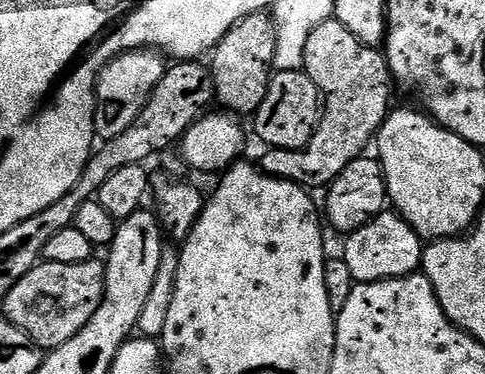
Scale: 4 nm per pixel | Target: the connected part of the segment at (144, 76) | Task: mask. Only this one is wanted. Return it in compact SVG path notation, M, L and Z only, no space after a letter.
M149 49L128 51L119 58L112 59L97 78L97 104L93 118L96 138L104 141L119 137L119 133L123 133L123 129L127 129L127 125L131 125L131 121L135 121L135 117L139 117L139 113L147 105L155 85L159 85L159 81L163 81L166 70L166 60Z

